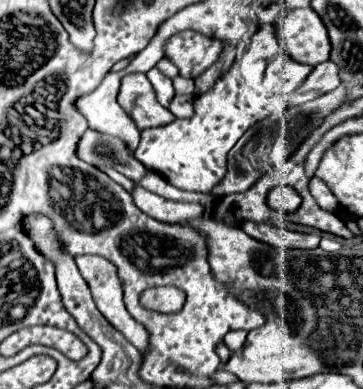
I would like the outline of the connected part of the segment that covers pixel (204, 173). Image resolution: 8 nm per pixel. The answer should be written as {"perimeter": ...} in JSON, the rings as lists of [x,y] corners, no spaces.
{"perimeter":[[[247,49],[242,59],[239,62],[235,61],[231,69],[217,80],[211,90],[207,90],[195,98],[195,102],[193,102],[195,112],[191,118],[173,120],[167,126],[141,130],[139,145],[135,151],[136,158],[149,170],[160,174],[171,184],[175,184],[177,188],[193,190],[193,192],[209,192],[221,180],[221,176],[226,174],[227,150],[233,148],[233,144],[241,138],[241,134],[251,124],[259,122],[269,114],[265,111],[269,108],[266,102],[265,106],[235,106],[235,103],[252,103],[252,97],[271,95],[271,92],[267,92],[267,86],[263,86],[263,74],[265,74],[267,63],[265,61],[264,59],[253,60]]]}

